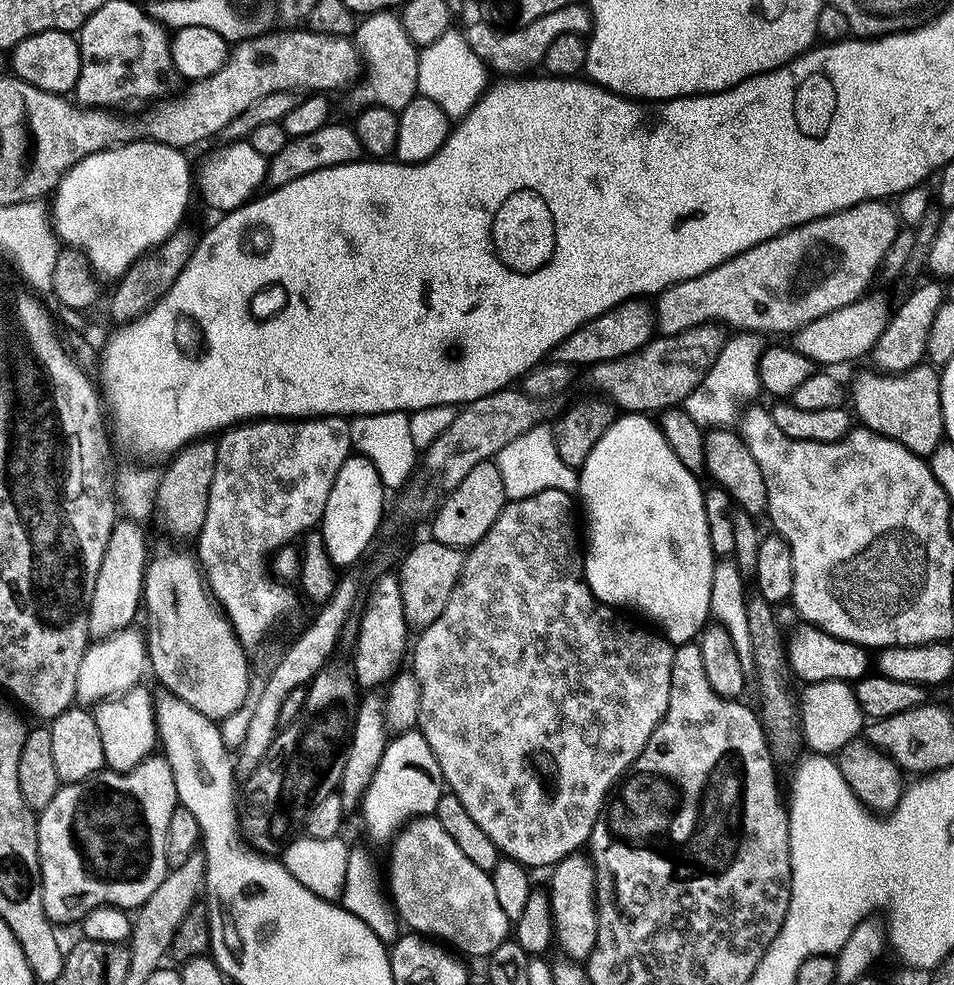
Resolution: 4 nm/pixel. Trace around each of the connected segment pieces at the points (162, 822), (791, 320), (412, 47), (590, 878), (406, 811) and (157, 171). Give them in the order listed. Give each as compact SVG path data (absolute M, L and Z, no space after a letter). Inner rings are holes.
M163 754L148 756L141 764L134 766L128 772L113 772L105 770L95 772L90 778L82 782L74 782L60 787L58 794L38 813L36 829L38 830L38 858L40 859L40 881L42 882L42 902L44 903L44 914L52 921L53 925L72 924L83 921L90 910L98 906L114 906L125 910L136 910L146 903L154 890L161 885L165 875L170 871L166 862L166 830L170 826L170 814L178 807L176 799L176 783L174 782L174 770L170 770L170 762Z
M867 200L861 204L850 206L841 212L836 212L833 216L823 216L817 220L800 224L796 228L786 230L782 234L778 234L774 238L770 238L766 242L762 242L758 246L754 246L750 250L746 250L726 262L722 262L718 267L711 268L706 274L695 276L689 280L683 280L677 284L671 284L669 288L665 288L663 292L659 293L654 300L656 326L659 335L681 336L683 332L691 328L697 328L699 324L711 324L713 322L721 326L727 326L729 329L732 327L732 330L743 330L757 334L769 334L768 332L788 332L788 334L794 334L802 326L806 326L826 314L837 312L842 306L846 306L850 302L859 300L861 296L869 291L868 283L871 282L872 276L874 280L874 277L877 275L882 258L886 254L886 250L890 250L890 242L894 242L898 231L898 225L896 225L896 220L898 224L897 209L893 205L891 208L888 204L891 203L885 202L884 200Z
M392 10L367 13L356 25L354 43L366 71L351 89L353 102L356 106L386 106L399 113L418 94L416 87L420 57L418 46L410 38L399 15Z
M573 854L562 858L551 869L552 881L546 891L552 903L552 918L555 923L555 943L564 947L563 955L577 962L587 961L594 950L598 934L596 917L596 869L587 855Z
M419 730L393 735L382 754L382 762L378 762L378 770L374 770L374 782L370 782L364 795L362 813L369 838L391 841L413 817L435 813L445 792L444 776L424 735Z
M132 140L82 158L82 162L60 179L50 196L50 223L57 241L81 253L97 277L119 281L134 261L157 248L170 233L181 227L183 220L180 219L188 208L188 195L194 192L194 172L188 169L184 156L187 155L181 149L159 144L157 140Z

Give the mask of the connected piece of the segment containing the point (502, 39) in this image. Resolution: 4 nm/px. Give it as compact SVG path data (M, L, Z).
M574 2L570 6L562 6L562 10L542 14L542 18L529 24L500 28L495 28L492 24L472 24L466 28L466 39L470 50L474 50L477 58L484 61L493 73L500 72L496 74L512 78L517 74L531 73L535 69L532 68L535 64L536 67L543 65L546 46L550 46L550 42L554 42L554 38L558 38L558 34L584 36L591 33L593 29L592 10L587 3Z

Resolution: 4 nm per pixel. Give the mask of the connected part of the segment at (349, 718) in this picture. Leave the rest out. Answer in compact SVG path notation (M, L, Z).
M325 666L307 685L306 702L295 720L283 725L273 738L272 745L266 750L254 774L242 784L242 799L238 804L240 830L243 839L251 847L266 856L279 857L289 843L292 831L303 829L306 814L322 798L337 791L342 778L342 770L346 766L346 754L352 741L352 727L356 721L358 707L358 685L356 677L347 667L332 668Z

